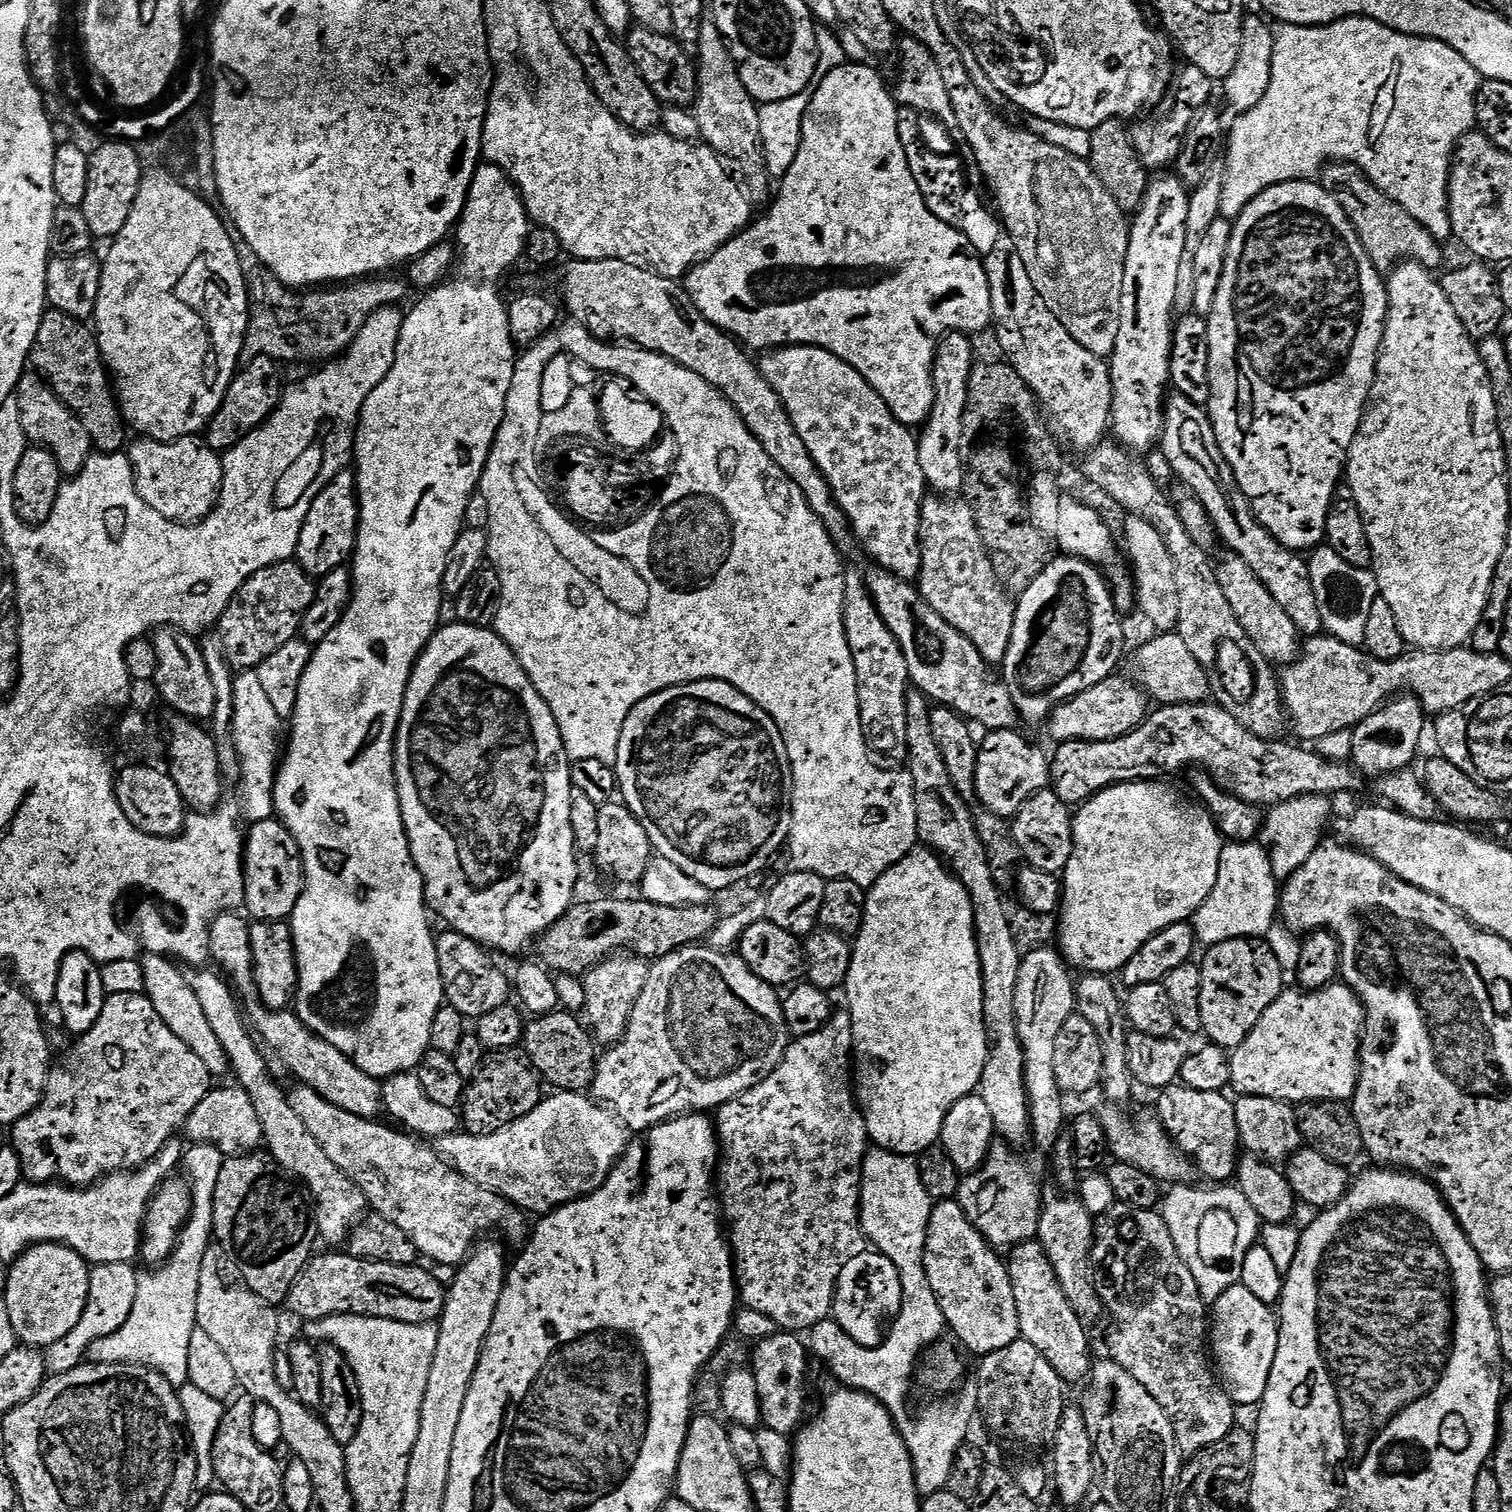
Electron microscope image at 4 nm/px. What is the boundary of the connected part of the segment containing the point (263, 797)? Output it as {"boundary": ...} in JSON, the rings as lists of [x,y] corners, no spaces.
{"boundary":[[[244,670],[239,673],[233,679],[232,685],[234,686],[234,714],[232,715],[232,726],[230,729],[230,741],[232,740],[232,744],[236,747],[236,756],[240,759],[240,800],[244,803],[244,812],[249,816],[249,821],[255,822],[257,820],[266,820],[269,819],[273,815],[274,809],[272,807],[272,787],[276,784],[276,774],[278,771],[278,748],[276,752],[276,746],[281,745],[282,742],[282,732],[280,736],[280,726],[282,726],[282,720],[278,716],[277,711],[274,710],[273,705],[269,701],[269,697],[267,697],[265,690],[261,687],[261,680],[258,679],[258,674],[255,670]]]}

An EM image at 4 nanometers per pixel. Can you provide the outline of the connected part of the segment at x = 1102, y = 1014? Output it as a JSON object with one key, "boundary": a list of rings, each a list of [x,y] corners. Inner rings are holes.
{"boundary":[[[1084,974],[1075,981],[1076,1007],[1078,1015],[1086,1018],[1090,1026],[1094,1026],[1094,1034],[1098,1034],[1098,1042],[1102,1042],[1102,1089],[1109,1096],[1111,1103],[1116,1106],[1127,1105],[1127,1100],[1132,1096],[1134,1081],[1132,1071],[1126,1058],[1126,1017],[1122,1007],[1121,993],[1116,993],[1116,988],[1111,984],[1109,977],[1104,974]]]}

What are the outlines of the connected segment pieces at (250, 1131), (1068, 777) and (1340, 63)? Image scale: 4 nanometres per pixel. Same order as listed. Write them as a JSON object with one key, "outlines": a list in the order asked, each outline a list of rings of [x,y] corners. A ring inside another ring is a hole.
{"outlines":[[[[239,1086],[213,1087],[209,1090],[206,1098],[194,1106],[194,1114],[190,1114],[182,1132],[193,1145],[209,1144],[216,1147],[225,1158],[247,1156],[264,1143],[262,1122],[258,1122],[258,1114],[254,1114],[254,1102],[250,1102],[250,1094],[246,1094]]],[[[1215,702],[1166,704],[1155,710],[1149,711],[1144,723],[1125,736],[1113,740],[1063,741],[1057,747],[1060,749],[1050,756],[1051,791],[1056,792],[1064,804],[1079,806],[1111,784],[1126,784],[1129,780],[1163,781],[1195,764],[1223,782],[1228,795],[1257,806],[1285,804],[1299,796],[1336,798],[1339,792],[1356,792],[1366,783],[1365,777],[1351,763],[1328,760],[1299,743],[1276,744],[1255,736],[1234,714]]],[[[1347,16],[1344,20],[1335,20],[1333,24],[1281,24],[1273,27],[1274,62],[1272,63],[1272,78],[1270,90],[1266,90],[1266,98],[1254,106],[1254,110],[1239,113],[1236,121],[1230,124],[1226,136],[1226,163],[1223,165],[1224,193],[1222,194],[1221,217],[1235,218],[1241,216],[1244,207],[1258,194],[1265,192],[1270,186],[1290,182],[1291,180],[1311,180],[1319,177],[1329,162],[1343,162],[1358,166],[1410,218],[1414,218],[1438,241],[1444,242],[1452,236],[1452,219],[1448,213],[1448,180],[1452,177],[1452,154],[1458,143],[1467,132],[1477,127],[1476,95],[1482,83],[1482,77],[1476,68],[1466,62],[1466,58],[1454,46],[1441,40],[1432,40],[1428,36],[1411,36],[1405,32],[1394,30],[1382,22],[1370,19],[1369,16]]]]}

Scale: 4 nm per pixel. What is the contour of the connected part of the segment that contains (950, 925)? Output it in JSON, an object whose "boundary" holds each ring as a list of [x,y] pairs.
{"boundary":[[[917,847],[902,862],[890,866],[874,886],[867,889],[868,901],[862,918],[860,932],[852,944],[852,961],[846,981],[848,992],[847,1011],[852,1014],[852,1055],[854,1057],[854,1091],[864,1116],[869,1141],[877,1148],[897,1152],[900,1156],[919,1157],[921,1152],[933,1147],[940,1139],[940,1131],[946,1122],[946,1114],[962,1098],[973,1095],[980,1087],[982,1070],[986,1066],[986,1026],[982,1018],[982,962],[978,956],[974,910],[966,886],[962,886],[952,869],[941,857],[927,847]]]}

